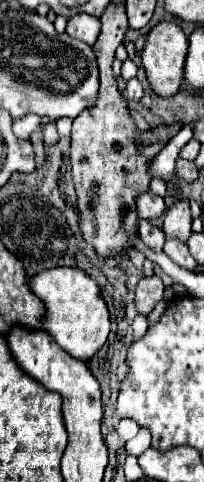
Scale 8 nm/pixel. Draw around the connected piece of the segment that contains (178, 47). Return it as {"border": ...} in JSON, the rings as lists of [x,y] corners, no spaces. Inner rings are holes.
{"border":[[[160,22],[148,32],[146,46],[142,50],[142,64],[144,64],[150,88],[158,96],[168,98],[180,90],[180,86],[182,86],[182,64],[186,60],[186,48],[188,48],[188,38],[186,38],[184,30],[174,22]]]}

